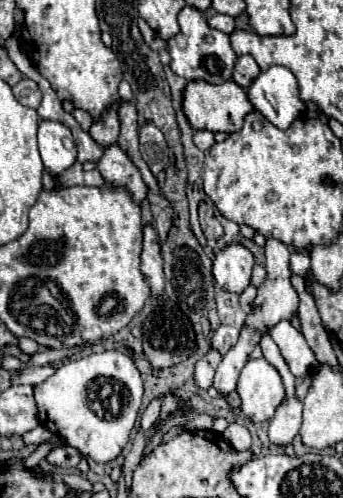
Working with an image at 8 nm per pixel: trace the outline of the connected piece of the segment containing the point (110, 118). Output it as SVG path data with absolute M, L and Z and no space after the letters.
M119 103L109 107L109 111L97 119L91 129L89 129L89 135L93 137L95 143L99 143L103 149L105 147L111 147L113 143L117 143L117 135L119 135L119 119L117 119L117 109L119 109Z

